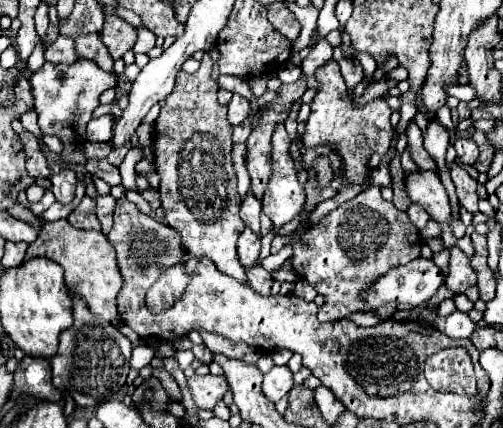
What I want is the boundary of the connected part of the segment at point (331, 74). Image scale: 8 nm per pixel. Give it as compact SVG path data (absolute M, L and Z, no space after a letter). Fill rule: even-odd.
M333 58L317 68L315 78L321 82L321 88L315 94L315 100L311 104L311 114L309 114L309 120L305 126L303 144L305 146L323 146L323 144L335 142L339 148L341 162L345 166L347 184L349 182L361 182L373 170L371 154L375 154L375 166L377 166L379 158L391 146L391 140L393 140L393 126L389 122L391 108L383 98L377 98L363 108L355 108L351 104L345 80L339 72L339 64Z

